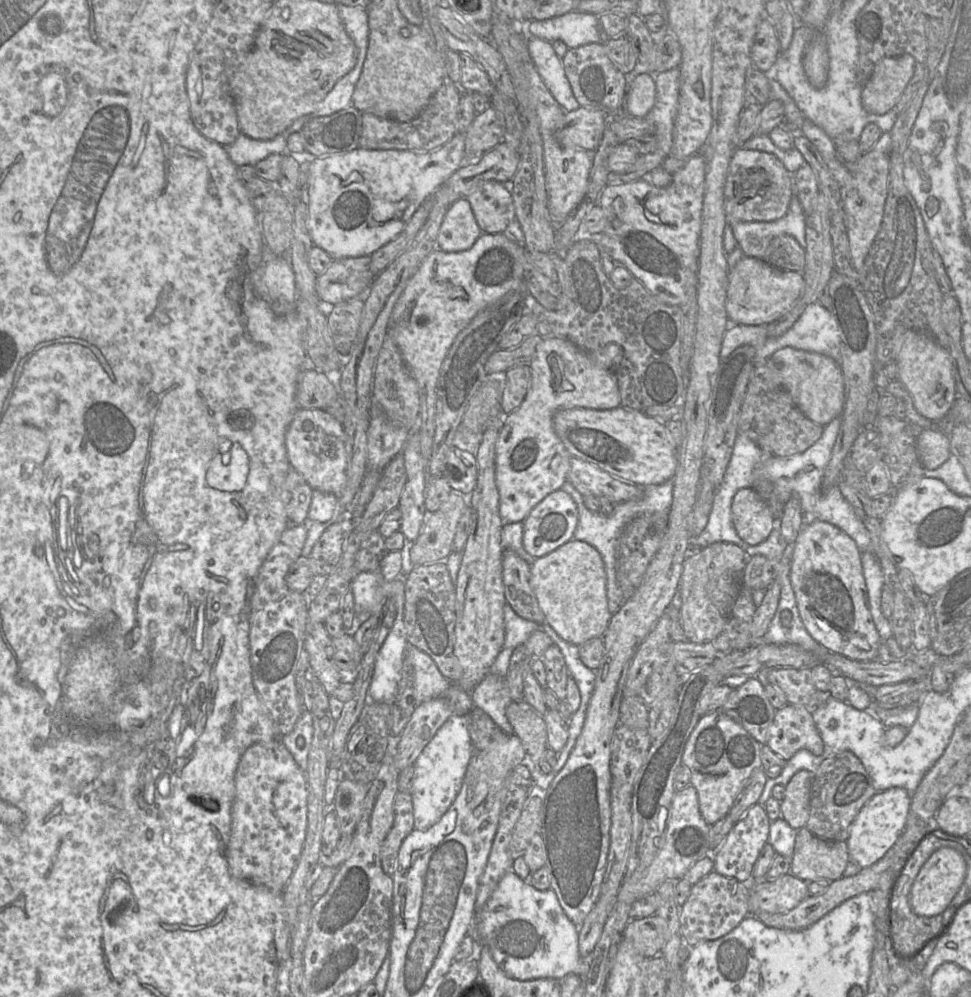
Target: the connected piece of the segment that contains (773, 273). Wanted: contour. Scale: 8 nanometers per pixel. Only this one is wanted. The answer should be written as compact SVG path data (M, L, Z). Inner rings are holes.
M744 256L729 269L726 313L730 325L767 325L788 313L804 292L801 272L778 269L762 259Z

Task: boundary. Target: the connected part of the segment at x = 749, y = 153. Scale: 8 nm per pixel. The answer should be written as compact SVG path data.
M737 148L727 173L724 187L724 210L729 221L774 221L783 217L793 195L792 174L773 154Z

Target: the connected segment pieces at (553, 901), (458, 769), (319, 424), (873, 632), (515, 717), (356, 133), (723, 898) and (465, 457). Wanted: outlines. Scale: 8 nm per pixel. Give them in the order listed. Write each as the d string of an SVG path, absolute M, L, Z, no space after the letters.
M512 867L511 870L500 880L482 910L475 914L469 934L488 947L493 960L511 978L527 981L540 978L562 980L569 974L585 977L589 971L589 957L582 958L579 954L579 926L567 917L552 889L538 890L516 875Z
M452 715L436 732L414 763L412 796L414 829L425 831L436 824L454 802L463 783L474 749L468 717Z
M298 408L285 434L290 467L296 470L313 490L341 495L347 480L345 432L342 423L322 409Z
M807 520L794 543L790 580L801 620L817 643L854 660L873 661L879 655L882 639L870 612L861 557L857 544L844 531L826 521Z
M524 700L512 702L506 709L506 716L526 753L535 764L539 764L548 748L543 716Z
M351 106L328 116L312 118L301 129L306 157L324 157L359 147L361 115Z
M712 871L692 885L691 892L680 908L680 934L688 947L704 941L716 940L732 931L749 915L749 893L751 882L740 882Z
M453 447L446 455L440 476L450 487L464 495L470 495L477 482L476 456Z

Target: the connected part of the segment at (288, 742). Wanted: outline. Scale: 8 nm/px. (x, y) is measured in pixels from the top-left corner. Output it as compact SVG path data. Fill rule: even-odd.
M303 710L294 728L281 737L283 744L305 774L313 733L313 717L308 710Z

